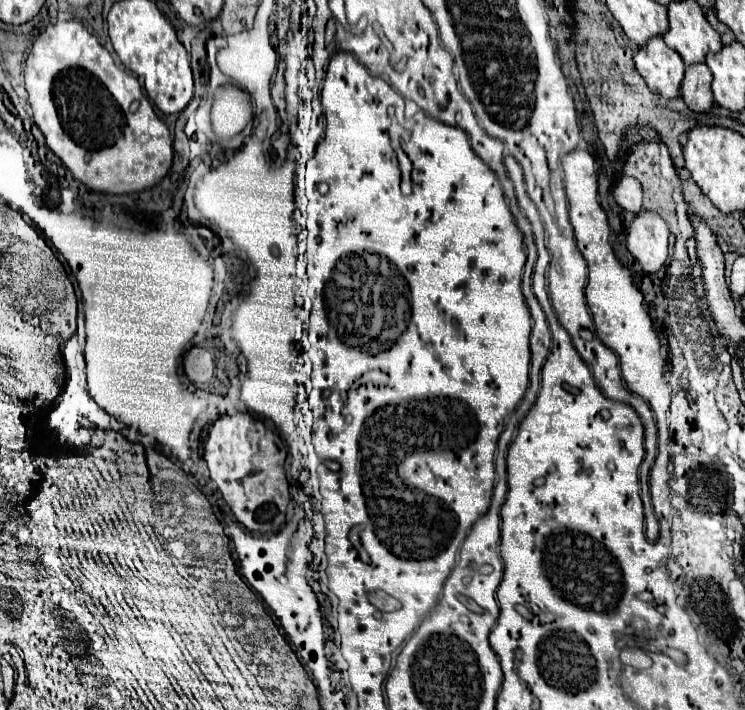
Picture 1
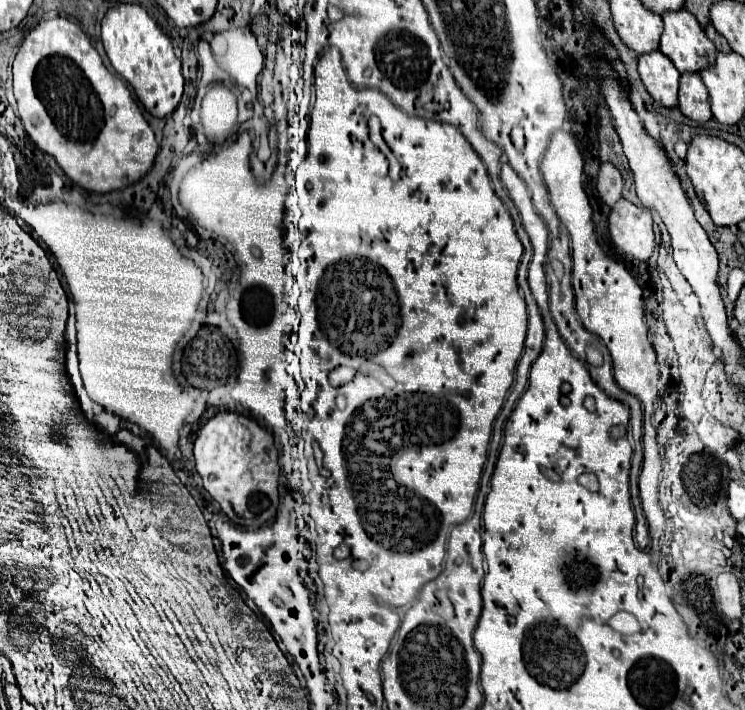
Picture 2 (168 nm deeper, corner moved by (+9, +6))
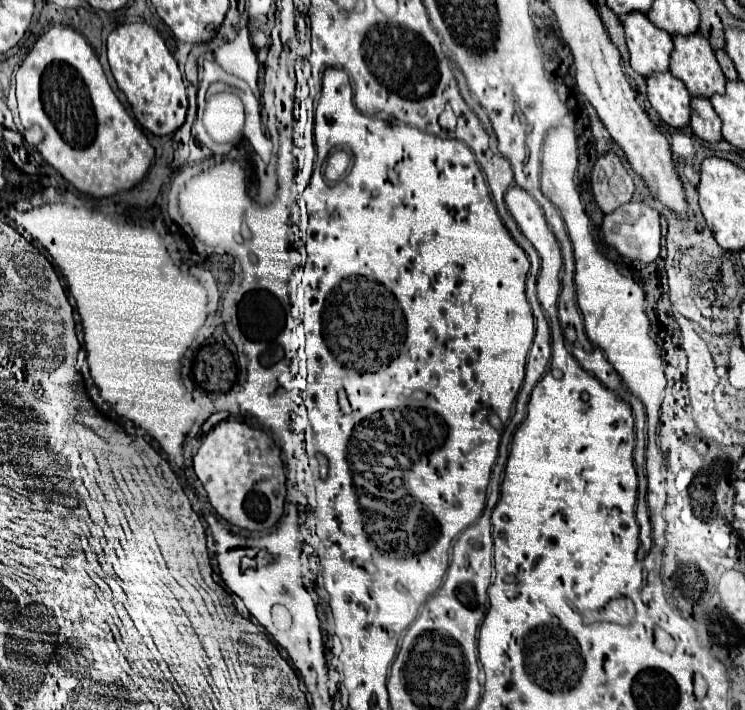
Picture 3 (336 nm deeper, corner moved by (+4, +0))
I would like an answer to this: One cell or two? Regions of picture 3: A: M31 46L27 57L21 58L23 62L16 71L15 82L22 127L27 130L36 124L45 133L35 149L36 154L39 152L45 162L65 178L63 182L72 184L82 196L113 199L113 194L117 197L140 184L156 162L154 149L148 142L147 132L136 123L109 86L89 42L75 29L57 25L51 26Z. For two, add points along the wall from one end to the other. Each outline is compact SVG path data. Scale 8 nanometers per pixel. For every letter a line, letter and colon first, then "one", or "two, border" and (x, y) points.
A: one

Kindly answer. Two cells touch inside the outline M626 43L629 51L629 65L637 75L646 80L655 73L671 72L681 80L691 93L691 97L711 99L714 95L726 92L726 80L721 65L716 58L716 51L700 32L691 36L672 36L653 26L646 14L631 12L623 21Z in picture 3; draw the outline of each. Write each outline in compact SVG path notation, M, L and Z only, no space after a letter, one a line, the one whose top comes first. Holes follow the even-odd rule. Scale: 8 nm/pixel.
M631 12L623 21L629 51L629 65L646 80L655 73L668 72L673 53L673 37L653 26L646 14Z
M700 32L691 36L678 35L672 37L674 47L668 72L683 82L688 92L691 93L691 97L711 99L714 95L724 94L728 80L721 71L721 65L716 58L716 51L713 51L713 47L708 43L707 38L703 37Z

